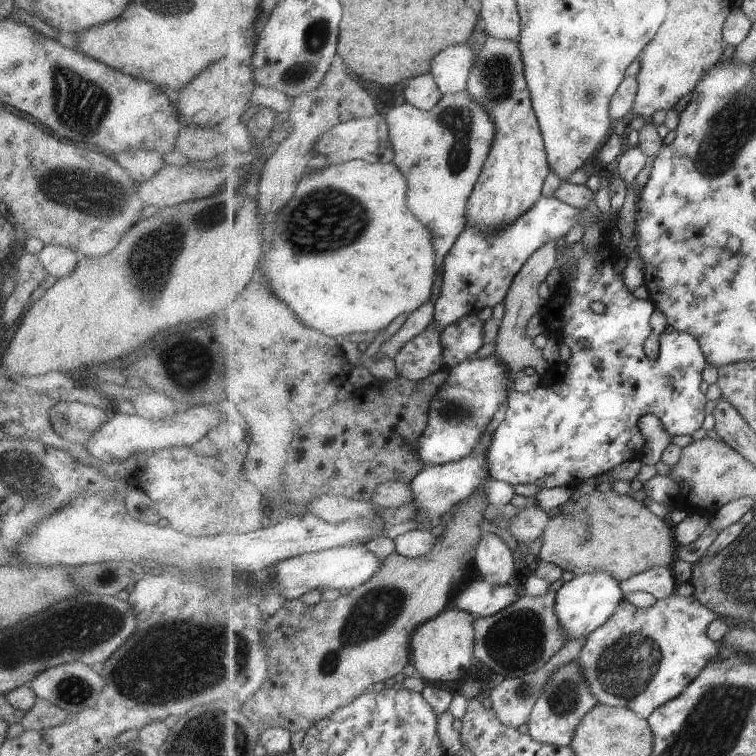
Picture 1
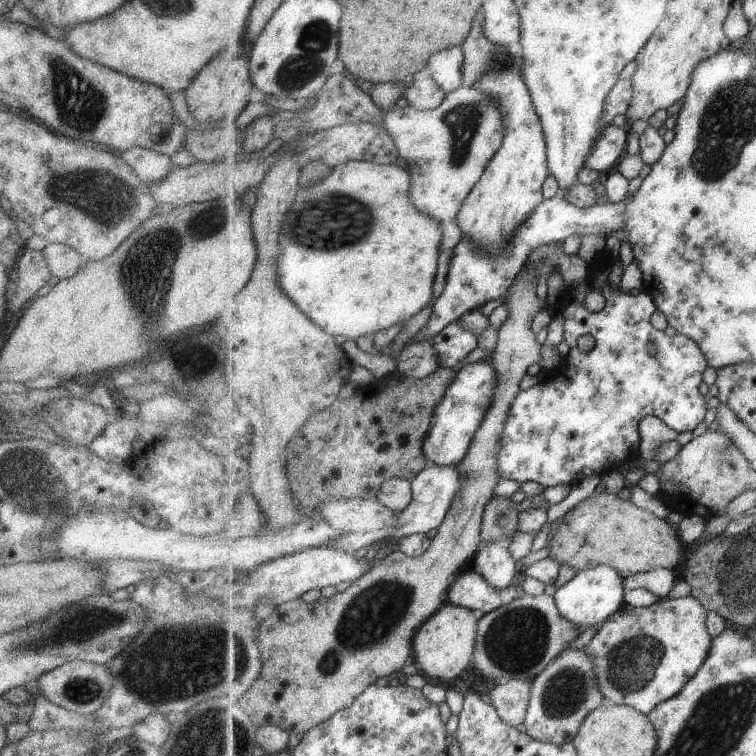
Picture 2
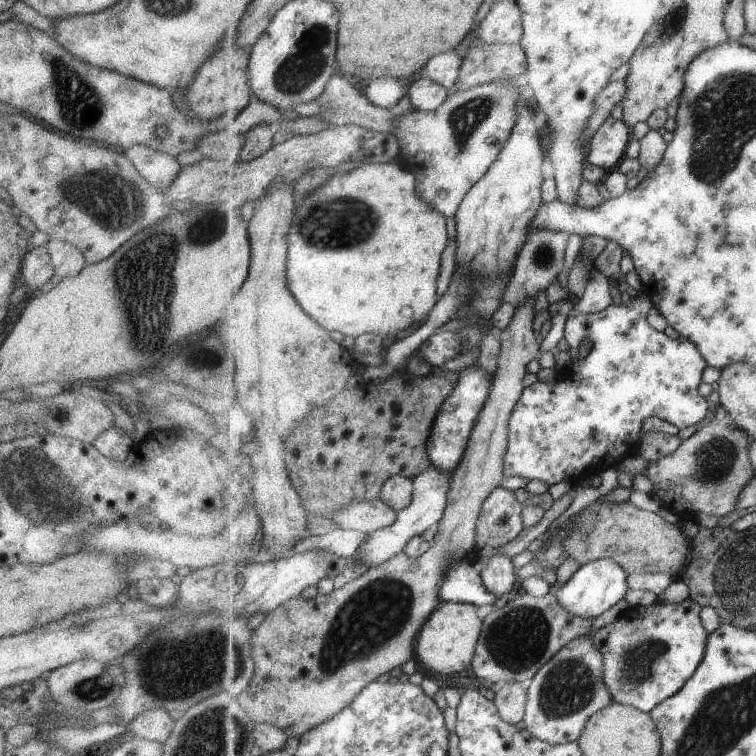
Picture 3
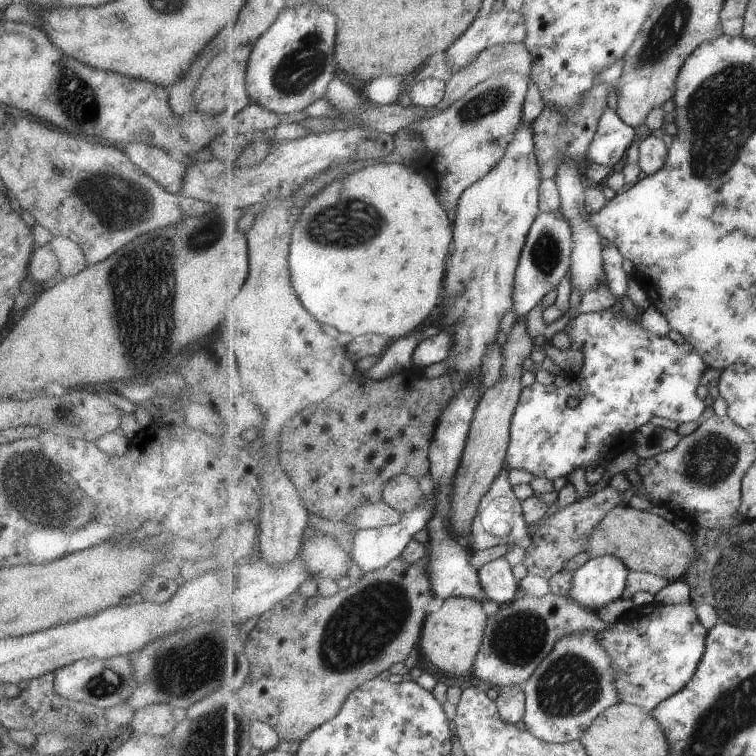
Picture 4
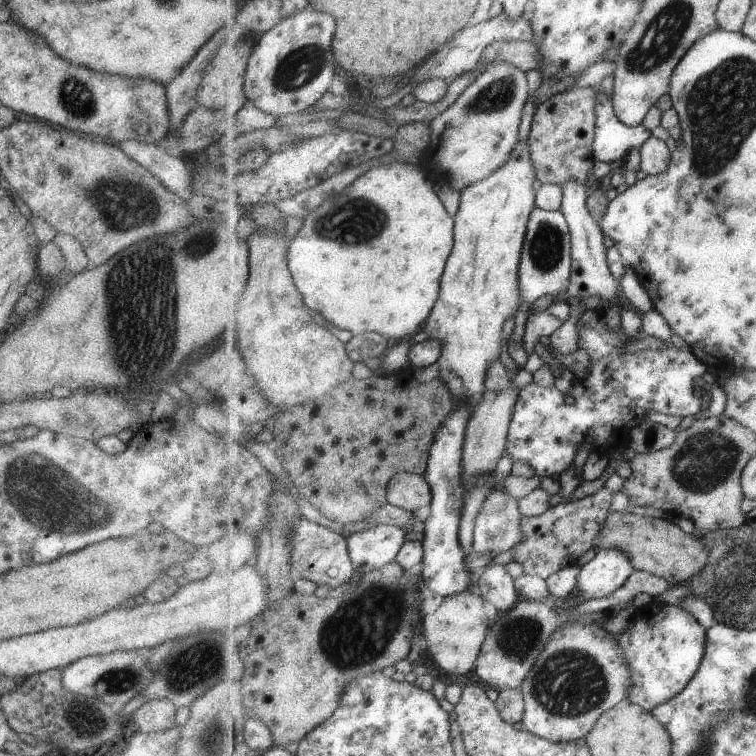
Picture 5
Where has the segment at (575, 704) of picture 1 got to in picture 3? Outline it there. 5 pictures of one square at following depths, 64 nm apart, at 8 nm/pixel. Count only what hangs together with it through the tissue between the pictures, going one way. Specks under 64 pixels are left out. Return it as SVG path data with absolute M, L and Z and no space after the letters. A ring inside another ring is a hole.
M579 636L563 646L535 676L529 680L528 702L524 716L526 729L541 740L553 743L578 741L593 714L615 703L605 680L605 658L595 648L592 636Z

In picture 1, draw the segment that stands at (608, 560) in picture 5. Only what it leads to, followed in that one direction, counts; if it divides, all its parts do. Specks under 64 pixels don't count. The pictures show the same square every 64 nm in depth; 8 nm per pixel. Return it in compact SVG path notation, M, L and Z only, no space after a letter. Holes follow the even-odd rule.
M605 570L576 575L563 583L557 591L556 610L565 632L569 632L569 641L588 638L592 632L603 626L615 614L625 596L621 582L617 582L617 578L613 578L613 574Z

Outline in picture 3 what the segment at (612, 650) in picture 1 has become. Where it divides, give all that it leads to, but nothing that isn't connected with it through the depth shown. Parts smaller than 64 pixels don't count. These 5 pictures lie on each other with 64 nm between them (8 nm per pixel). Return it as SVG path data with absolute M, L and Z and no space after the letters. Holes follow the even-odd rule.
M689 598L679 604L659 602L649 606L631 607L623 612L615 622L604 626L593 635L593 644L603 652L605 670L603 680L613 694L615 703L633 705L643 712L650 713L661 702L671 698L684 688L696 673L707 650L710 632L701 620L703 606Z

